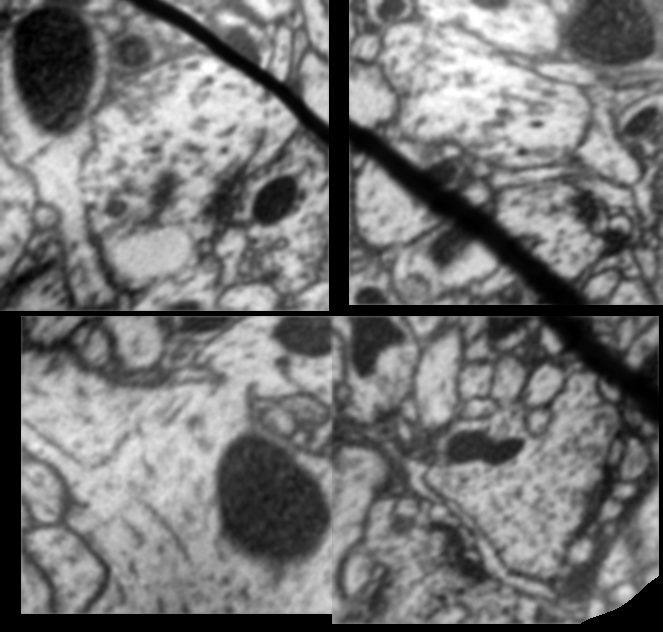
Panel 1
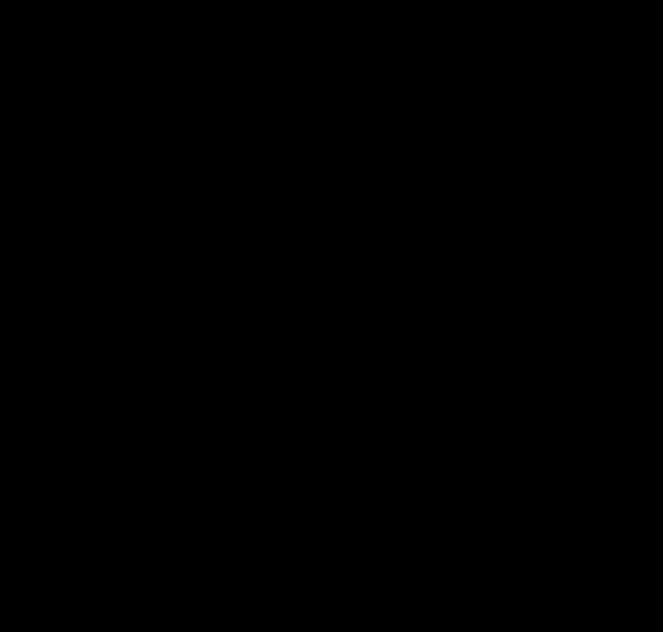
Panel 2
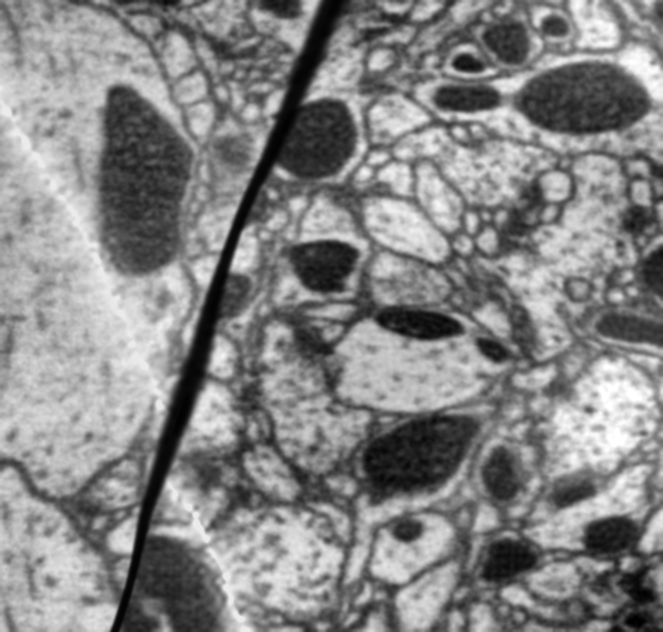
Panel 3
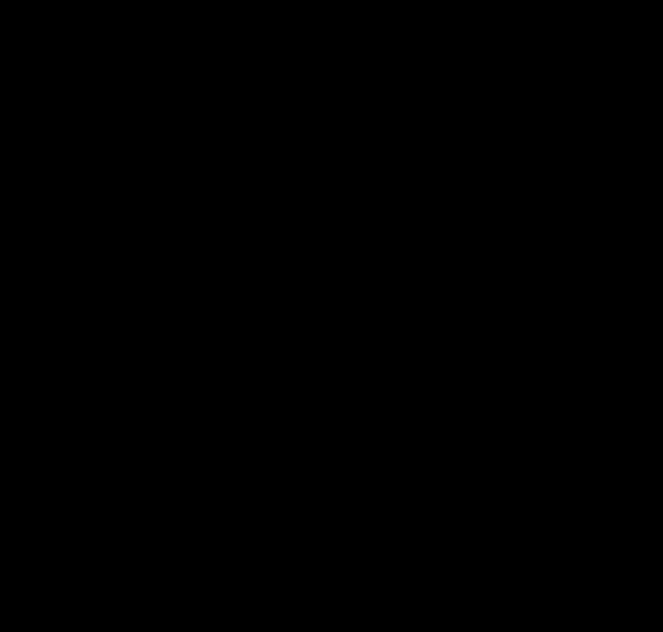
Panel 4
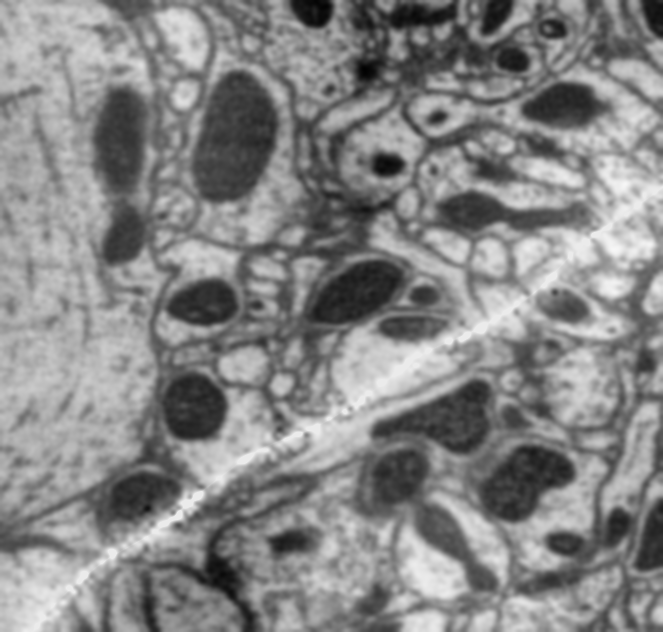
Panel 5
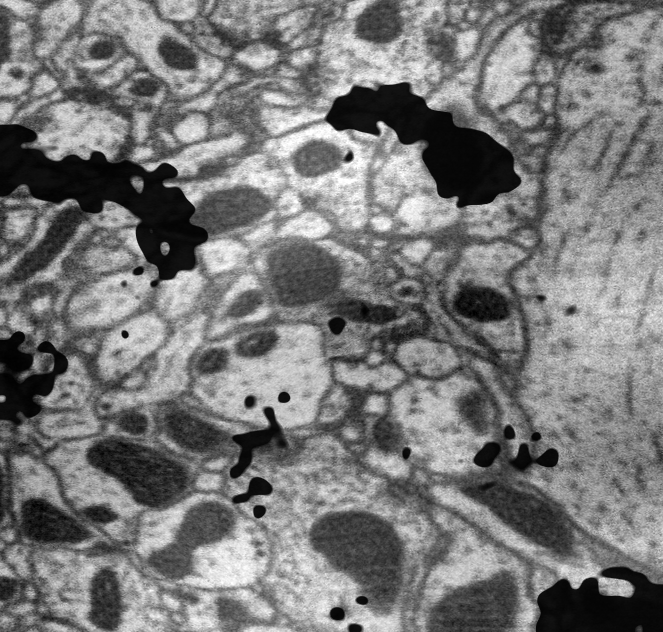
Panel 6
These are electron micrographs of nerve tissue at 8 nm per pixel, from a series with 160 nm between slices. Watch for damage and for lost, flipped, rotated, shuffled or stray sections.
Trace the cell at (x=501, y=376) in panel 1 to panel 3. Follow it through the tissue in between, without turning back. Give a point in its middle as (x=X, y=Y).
(x=444, y=207)

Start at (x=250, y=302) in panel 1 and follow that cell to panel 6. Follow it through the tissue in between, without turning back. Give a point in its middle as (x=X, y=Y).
(x=421, y=355)

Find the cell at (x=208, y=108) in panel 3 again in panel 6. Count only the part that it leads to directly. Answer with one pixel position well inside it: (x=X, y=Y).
(x=525, y=115)

